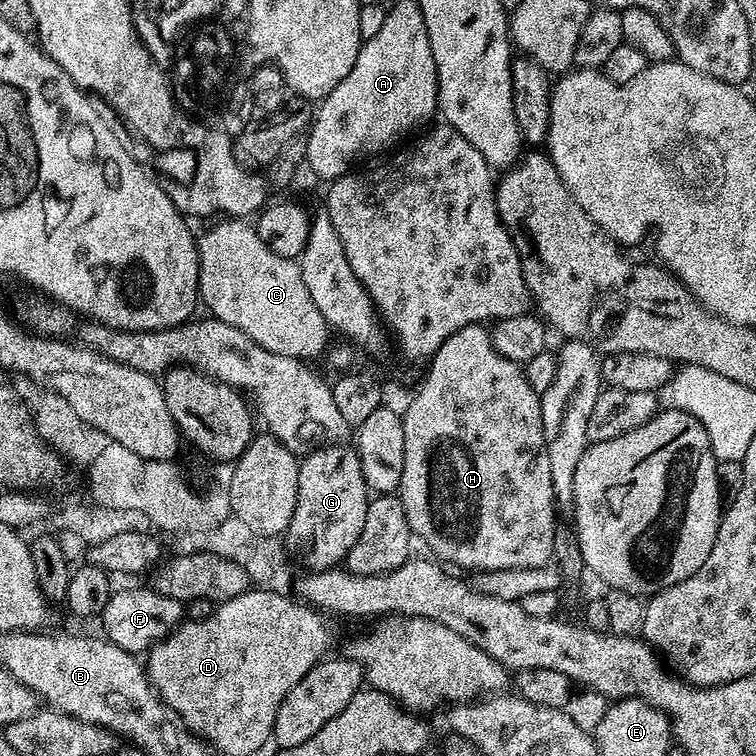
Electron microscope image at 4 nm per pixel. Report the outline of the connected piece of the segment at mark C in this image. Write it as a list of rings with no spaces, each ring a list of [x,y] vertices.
[[[224,218],[198,240],[196,250],[200,260],[199,299],[213,317],[230,326],[237,327],[243,334],[264,347],[268,352],[290,356],[301,360],[311,360],[327,353],[330,348],[328,335],[330,329],[326,318],[314,306],[314,298],[310,298],[310,290],[306,290],[306,282],[302,282],[302,267],[296,260],[282,258],[282,254],[274,254],[262,238],[258,238],[255,227],[244,218]]]

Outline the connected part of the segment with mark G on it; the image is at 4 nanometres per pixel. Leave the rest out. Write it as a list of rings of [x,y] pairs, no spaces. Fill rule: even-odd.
[[[329,443],[316,448],[300,460],[298,470],[298,502],[294,502],[294,518],[290,518],[290,526],[282,540],[287,551],[297,556],[309,569],[323,570],[343,565],[348,552],[358,542],[358,534],[362,534],[362,526],[366,522],[366,510],[370,493],[362,478],[362,462],[358,458],[355,447],[347,443]]]

